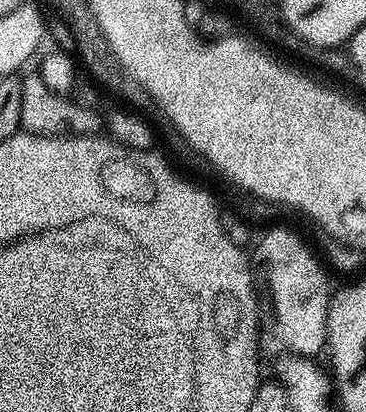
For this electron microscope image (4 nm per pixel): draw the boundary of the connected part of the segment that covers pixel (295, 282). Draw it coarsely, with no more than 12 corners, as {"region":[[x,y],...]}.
{"region":[[290,229],[253,246],[260,325],[287,354],[327,348],[332,288]]}

